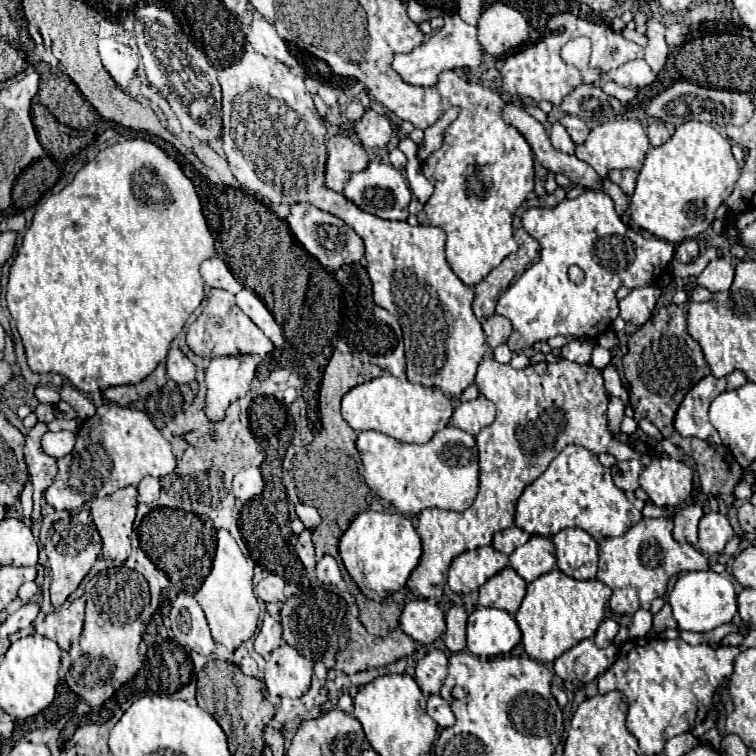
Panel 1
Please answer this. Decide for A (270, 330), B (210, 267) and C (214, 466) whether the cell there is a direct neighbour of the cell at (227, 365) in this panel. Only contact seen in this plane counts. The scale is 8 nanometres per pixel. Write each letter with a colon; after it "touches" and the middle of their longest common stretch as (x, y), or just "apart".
A: apart
B: apart
C: touches (224, 412)

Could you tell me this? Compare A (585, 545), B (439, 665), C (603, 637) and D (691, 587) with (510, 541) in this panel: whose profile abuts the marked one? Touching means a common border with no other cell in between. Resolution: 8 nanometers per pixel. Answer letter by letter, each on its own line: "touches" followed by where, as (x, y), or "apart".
A: apart
B: apart
C: apart
D: apart

